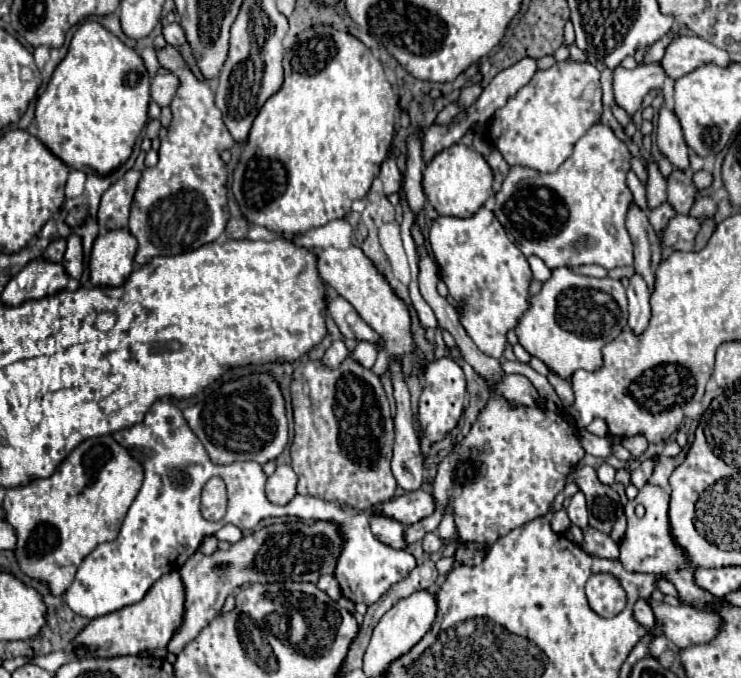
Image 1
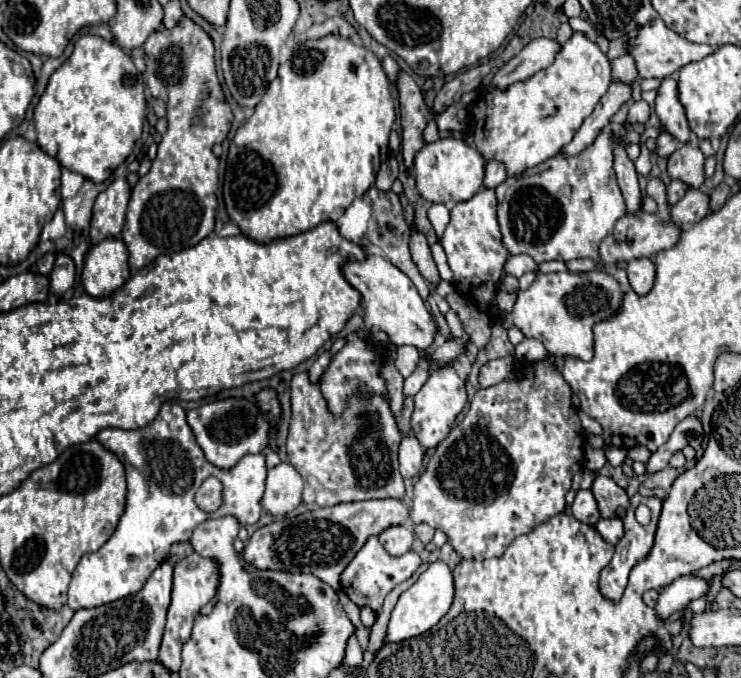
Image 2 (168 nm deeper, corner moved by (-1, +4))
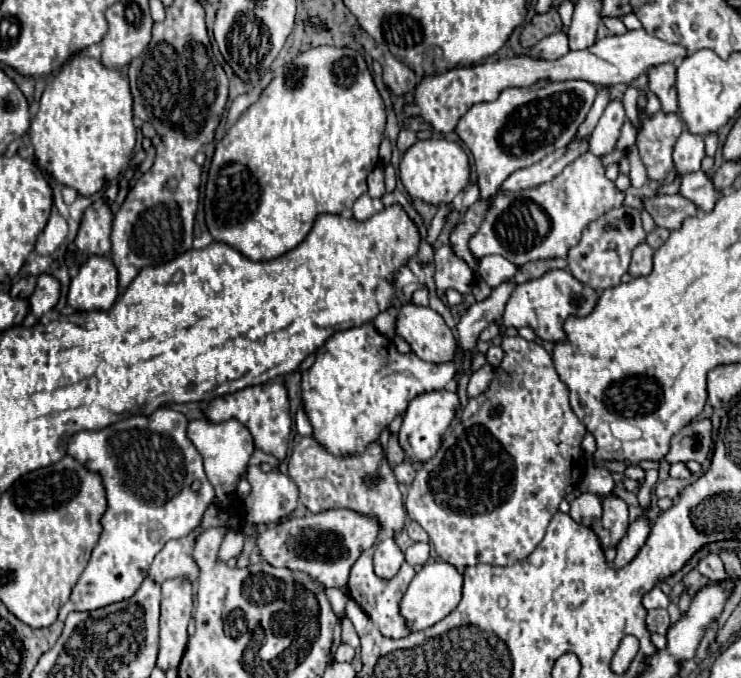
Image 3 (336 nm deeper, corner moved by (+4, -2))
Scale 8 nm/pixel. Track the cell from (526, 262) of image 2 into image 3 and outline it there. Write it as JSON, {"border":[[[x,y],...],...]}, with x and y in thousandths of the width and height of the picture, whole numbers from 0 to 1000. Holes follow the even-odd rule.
{"border":[[[677,376],[650,379],[645,388],[645,403],[661,423],[672,423],[677,414],[691,412],[696,400],[699,400],[699,394],[694,388],[688,388],[686,382],[680,382]]]}

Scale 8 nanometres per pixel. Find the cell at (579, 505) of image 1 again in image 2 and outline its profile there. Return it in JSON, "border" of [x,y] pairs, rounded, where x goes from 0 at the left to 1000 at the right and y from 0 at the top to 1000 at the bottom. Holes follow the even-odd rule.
{"border":[[[779,724],[771,751],[773,751],[773,763],[789,774],[803,774],[808,768],[806,742],[798,724]]]}

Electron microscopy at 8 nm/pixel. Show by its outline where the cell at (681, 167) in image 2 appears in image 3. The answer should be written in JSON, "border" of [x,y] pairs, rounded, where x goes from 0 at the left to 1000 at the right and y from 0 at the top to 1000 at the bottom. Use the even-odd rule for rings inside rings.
{"border":[[[926,190],[910,217],[910,243],[912,243],[915,258],[942,252],[950,229],[953,229],[950,226],[950,202],[937,199]]]}

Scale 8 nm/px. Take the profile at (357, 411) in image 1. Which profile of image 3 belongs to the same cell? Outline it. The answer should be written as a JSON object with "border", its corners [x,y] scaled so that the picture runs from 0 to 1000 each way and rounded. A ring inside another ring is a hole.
{"border":[[[399,642],[394,653],[394,671],[389,680],[389,701],[405,721],[405,742],[421,757],[443,751],[475,751],[486,760],[497,760],[510,768],[513,780],[537,789],[545,780],[545,742],[524,686],[521,668],[510,653],[502,653],[491,668],[472,674],[445,671],[424,645]]]}

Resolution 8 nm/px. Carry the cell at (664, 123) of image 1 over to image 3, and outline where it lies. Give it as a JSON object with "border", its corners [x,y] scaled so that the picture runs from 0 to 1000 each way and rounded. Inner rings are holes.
{"border":[[[907,93],[883,96],[874,102],[874,128],[893,149],[893,161],[899,167],[910,167],[915,161],[912,149],[912,99]]]}

